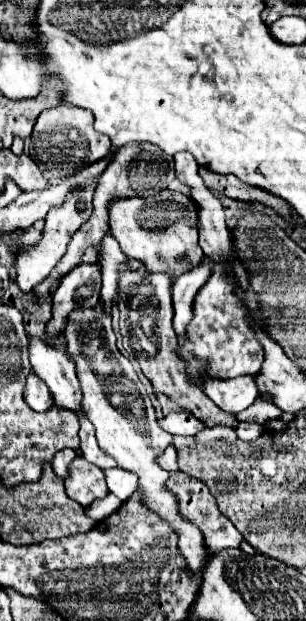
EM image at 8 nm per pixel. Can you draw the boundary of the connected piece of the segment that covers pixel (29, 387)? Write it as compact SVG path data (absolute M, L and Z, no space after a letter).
M30 374L26 380L26 388L24 388L24 400L26 404L36 410L36 412L46 412L50 408L54 408L52 404L52 394L48 392L48 386L36 376Z

